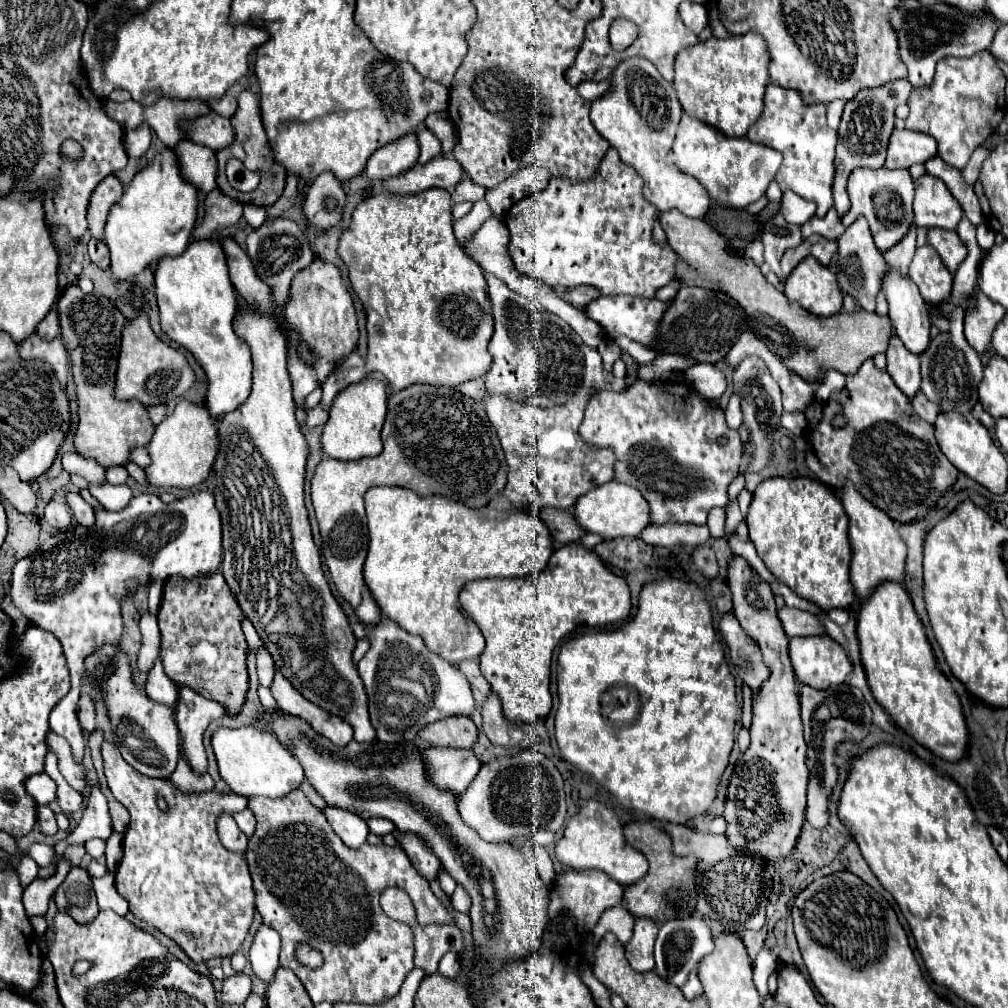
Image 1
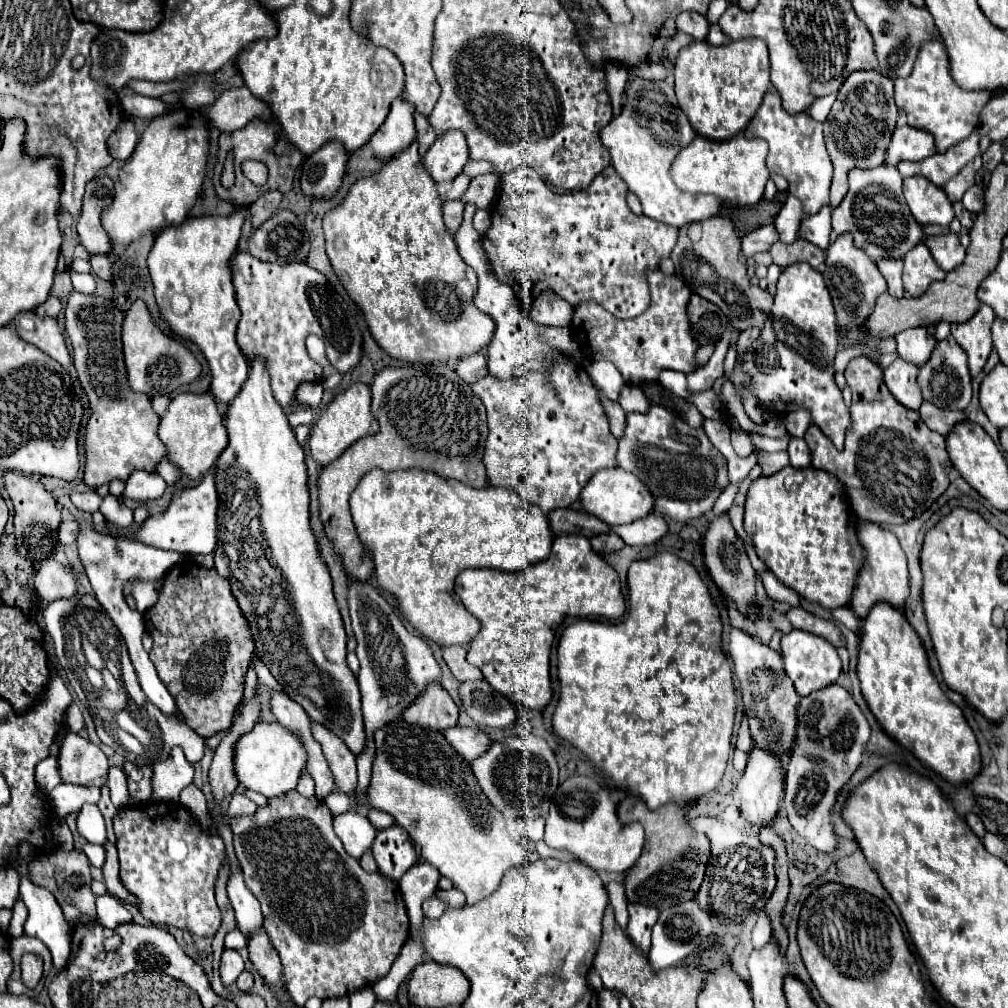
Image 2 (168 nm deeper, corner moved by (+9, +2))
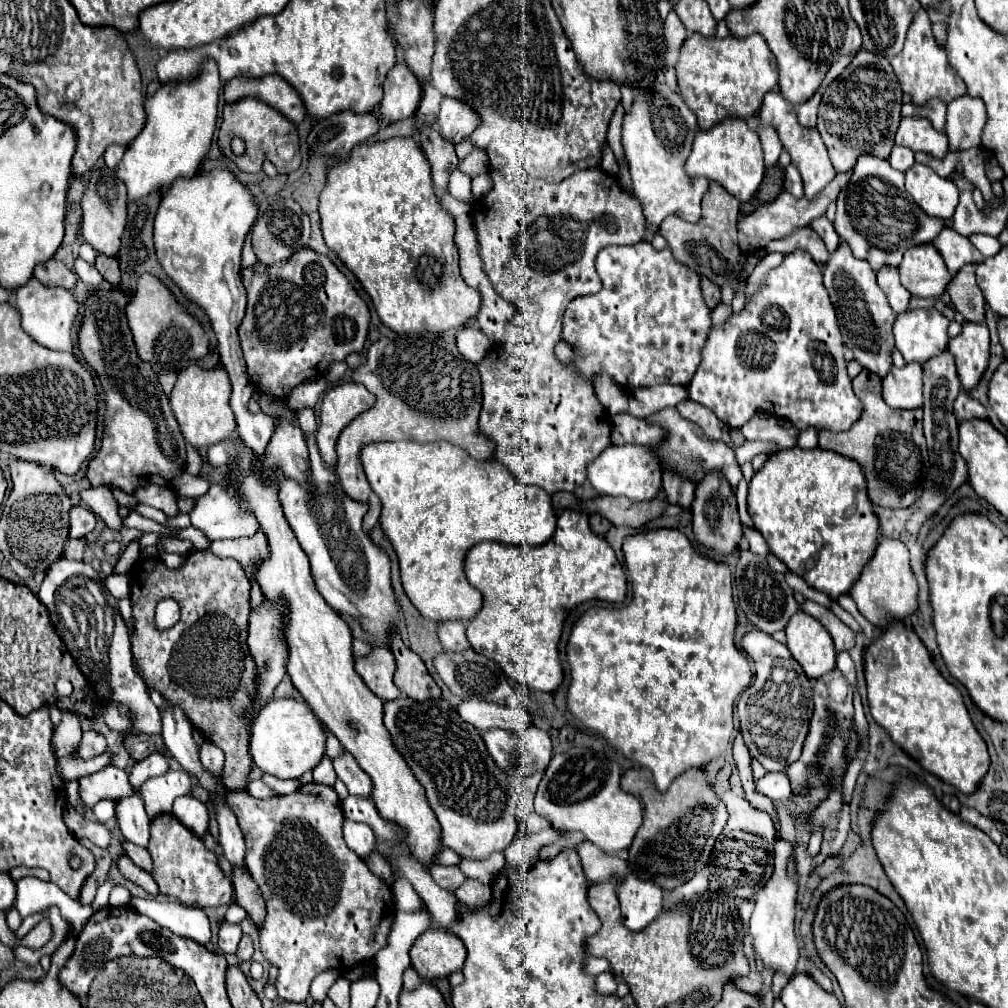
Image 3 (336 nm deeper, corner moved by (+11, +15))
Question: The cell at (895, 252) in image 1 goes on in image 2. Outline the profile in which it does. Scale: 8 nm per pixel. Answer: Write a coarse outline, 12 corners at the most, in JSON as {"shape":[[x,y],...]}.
{"shape":[[881,259],[877,263],[889,285],[889,295],[903,299],[901,259]]}

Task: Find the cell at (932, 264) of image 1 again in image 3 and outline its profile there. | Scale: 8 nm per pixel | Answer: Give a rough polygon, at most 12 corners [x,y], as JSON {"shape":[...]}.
{"shape":[[931,244],[911,246],[899,264],[903,286],[941,296],[951,278]]}

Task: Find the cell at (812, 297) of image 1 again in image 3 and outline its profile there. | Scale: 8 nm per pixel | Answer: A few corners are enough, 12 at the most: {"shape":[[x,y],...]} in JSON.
{"shape":[[795,250],[711,328],[689,398],[731,428],[861,416],[823,272]]}

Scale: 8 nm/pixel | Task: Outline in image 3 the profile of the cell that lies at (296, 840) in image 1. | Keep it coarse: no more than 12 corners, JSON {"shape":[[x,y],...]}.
{"shape":[[331,786],[227,794],[283,1000],[373,960],[391,886]]}

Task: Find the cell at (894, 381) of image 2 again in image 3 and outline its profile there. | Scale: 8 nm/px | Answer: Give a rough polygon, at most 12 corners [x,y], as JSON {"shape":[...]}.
{"shape":[[921,364],[893,366],[883,378],[891,408],[923,406]]}

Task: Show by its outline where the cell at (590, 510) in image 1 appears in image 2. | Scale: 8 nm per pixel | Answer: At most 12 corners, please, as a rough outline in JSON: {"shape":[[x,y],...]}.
{"shape":[[621,467],[581,491],[587,513],[625,525],[653,511],[653,495]]}

